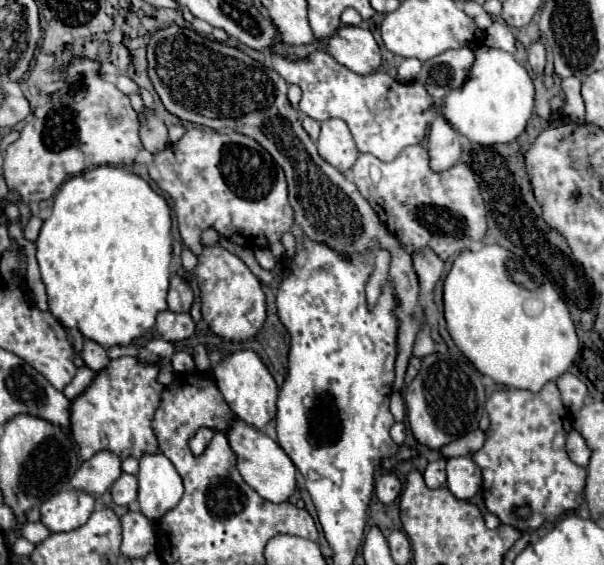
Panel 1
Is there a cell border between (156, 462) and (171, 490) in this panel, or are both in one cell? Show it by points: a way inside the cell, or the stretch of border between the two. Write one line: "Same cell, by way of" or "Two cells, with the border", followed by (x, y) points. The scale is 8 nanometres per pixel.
Same cell, by way of (160, 475)

